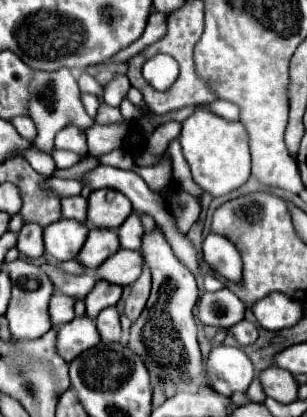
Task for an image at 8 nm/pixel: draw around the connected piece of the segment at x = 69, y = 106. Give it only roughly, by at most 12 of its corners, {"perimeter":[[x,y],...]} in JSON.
{"perimeter":[[70,69],[36,71],[28,117],[50,153],[68,125],[94,123]]}

